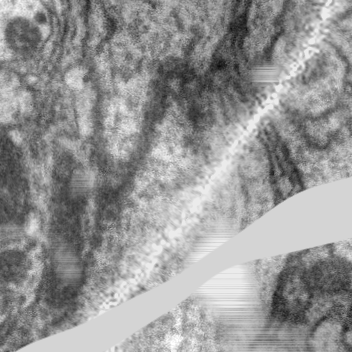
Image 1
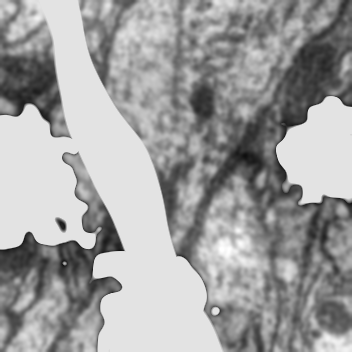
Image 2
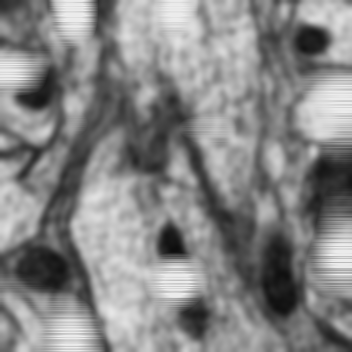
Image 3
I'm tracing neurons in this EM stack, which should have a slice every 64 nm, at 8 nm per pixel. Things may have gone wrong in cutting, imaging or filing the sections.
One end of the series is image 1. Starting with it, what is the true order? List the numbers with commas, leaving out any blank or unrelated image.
1, 2, 3

